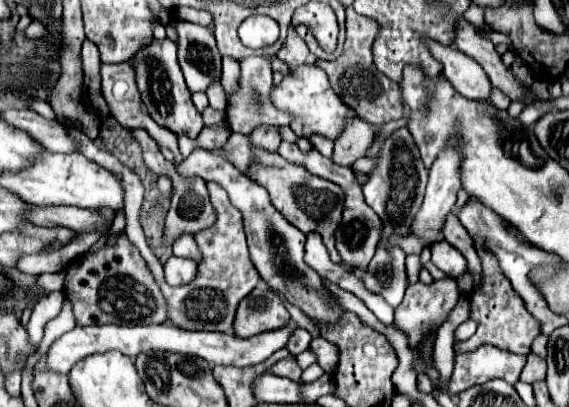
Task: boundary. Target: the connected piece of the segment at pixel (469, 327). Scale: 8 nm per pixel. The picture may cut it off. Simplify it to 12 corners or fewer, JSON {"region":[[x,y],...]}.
{"region":[[468,319],[458,325],[456,341],[466,341],[476,331],[476,321]]}

